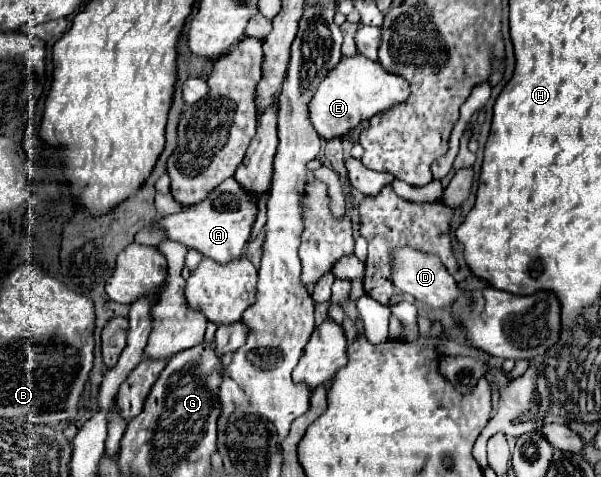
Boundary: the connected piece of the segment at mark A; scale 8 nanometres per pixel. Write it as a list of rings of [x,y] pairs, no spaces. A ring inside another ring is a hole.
[[[230,178],[222,182],[214,192],[210,192],[202,204],[196,204],[194,208],[182,208],[176,214],[156,220],[152,224],[152,230],[162,230],[168,240],[180,242],[218,264],[228,264],[230,260],[238,260],[242,256],[250,238],[252,224],[256,220],[256,212],[258,206],[250,194],[246,194],[240,184]]]

